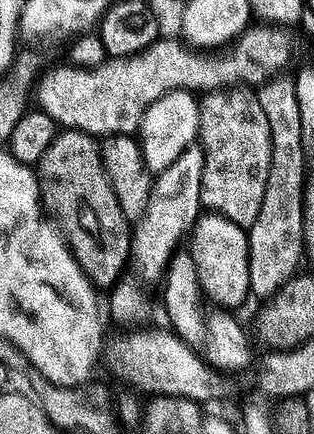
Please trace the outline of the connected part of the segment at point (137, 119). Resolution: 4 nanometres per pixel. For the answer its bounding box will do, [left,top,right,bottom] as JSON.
[34,25,296,137]

